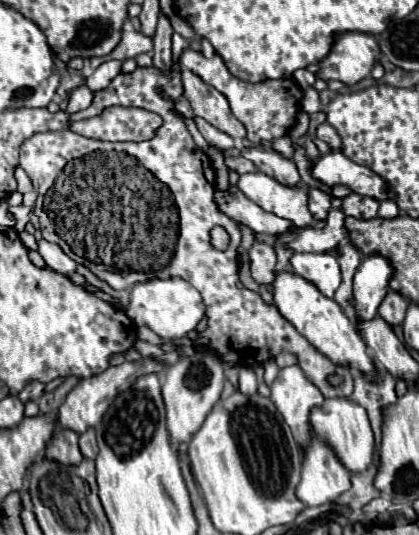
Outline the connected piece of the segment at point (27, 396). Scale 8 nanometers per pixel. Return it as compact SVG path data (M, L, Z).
M29 382L17 396L21 402L29 402L29 400L37 400L43 394L43 384L41 382Z

